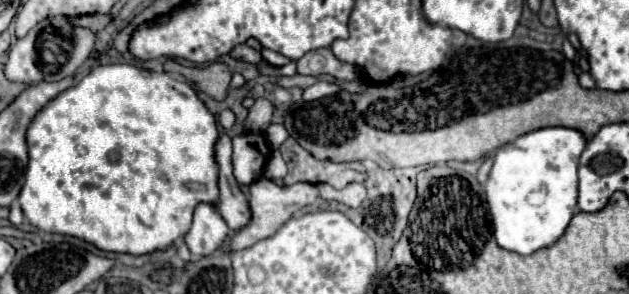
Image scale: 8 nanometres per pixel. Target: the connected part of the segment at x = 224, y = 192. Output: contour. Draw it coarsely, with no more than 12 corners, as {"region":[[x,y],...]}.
{"region":[[231,139],[215,147],[219,213],[231,232],[250,220],[248,199],[231,163]]}

